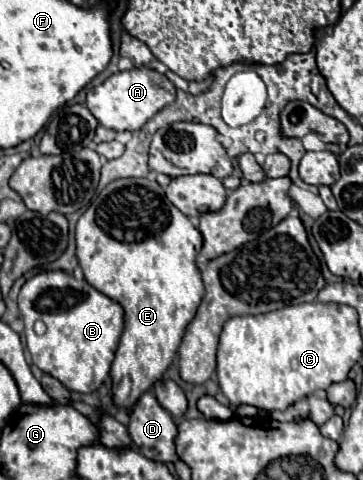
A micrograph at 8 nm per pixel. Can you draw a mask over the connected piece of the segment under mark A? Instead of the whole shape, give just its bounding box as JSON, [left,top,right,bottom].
[86,69,176,131]

